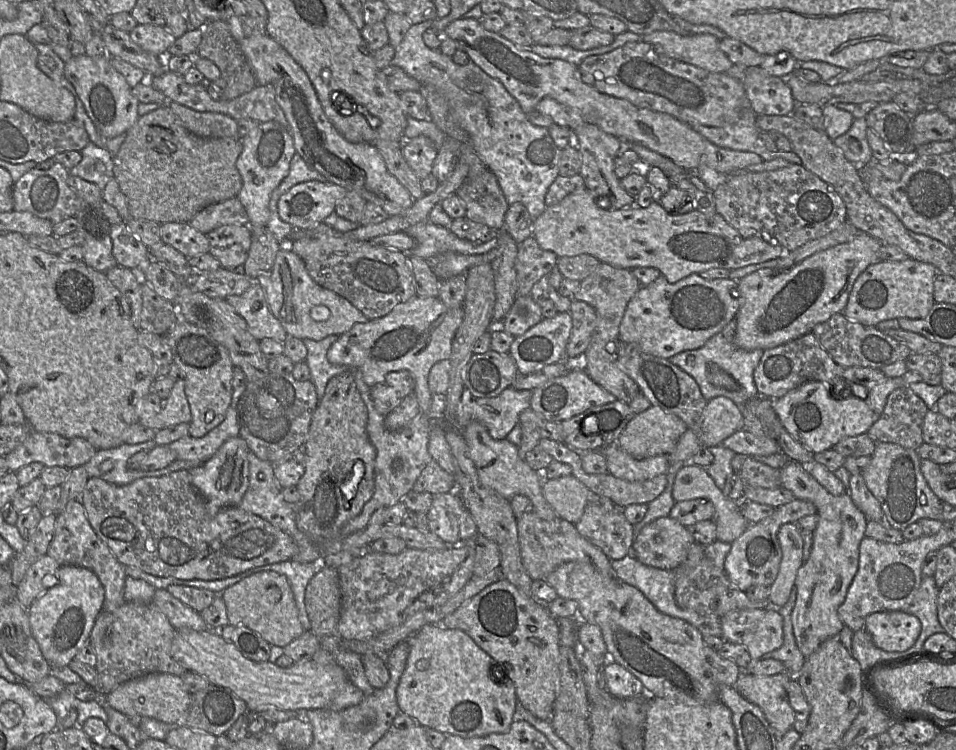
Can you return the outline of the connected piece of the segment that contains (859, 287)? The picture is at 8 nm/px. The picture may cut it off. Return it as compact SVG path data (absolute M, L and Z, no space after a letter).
M906 258L903 261L879 261L868 266L856 279L842 314L865 326L876 326L889 319L919 319L925 317L935 303L935 266Z

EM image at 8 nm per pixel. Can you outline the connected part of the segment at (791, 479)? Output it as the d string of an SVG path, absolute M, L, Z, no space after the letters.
M789 462L780 469L780 474L781 487L792 492L795 498L812 503L816 507L818 516L817 526L812 533L810 555L799 568L795 579L796 601L791 613L796 645L804 657L807 658L821 643L828 638L837 636L844 628L844 624L838 616L838 608L845 600L848 588L858 570L859 545L865 537L867 519L856 507L848 492L840 496L830 494L803 469L801 464Z

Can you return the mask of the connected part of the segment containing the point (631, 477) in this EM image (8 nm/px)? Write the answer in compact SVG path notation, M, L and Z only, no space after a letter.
M617 445L602 451L606 458L608 473L630 482L644 482L669 470L669 456L658 455L636 459Z

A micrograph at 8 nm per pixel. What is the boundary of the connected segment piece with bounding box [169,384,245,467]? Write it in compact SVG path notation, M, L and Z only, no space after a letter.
M245 384L235 388L231 405L224 420L203 437L184 436L169 444L176 453L176 459L198 466L210 459L228 439L239 435L237 403L245 390Z

